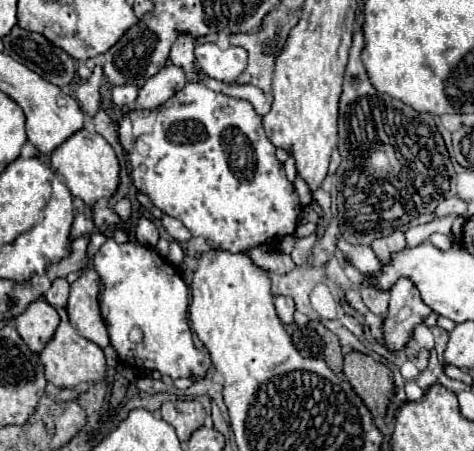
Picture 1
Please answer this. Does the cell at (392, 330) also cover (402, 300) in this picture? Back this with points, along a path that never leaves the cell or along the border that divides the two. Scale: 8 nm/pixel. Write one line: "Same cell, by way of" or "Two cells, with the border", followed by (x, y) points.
Same cell, by way of (392, 317)

